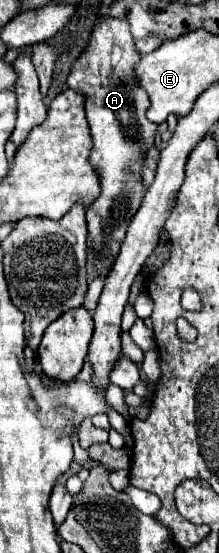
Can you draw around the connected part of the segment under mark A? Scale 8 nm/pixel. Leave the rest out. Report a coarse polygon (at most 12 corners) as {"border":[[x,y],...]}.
{"border":[[127,23],[95,25],[67,85],[85,97],[89,257],[107,279],[159,127]]}

